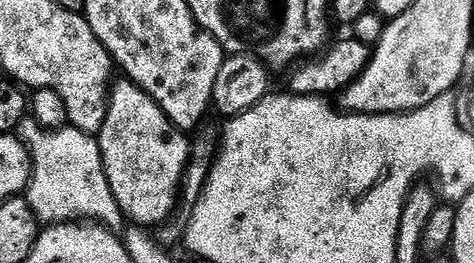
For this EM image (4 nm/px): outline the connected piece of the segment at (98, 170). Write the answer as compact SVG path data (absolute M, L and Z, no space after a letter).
M32 117L24 118L17 130L20 140L27 146L32 159L32 177L25 193L28 206L35 213L38 222L45 225L56 225L62 222L95 222L113 232L125 229L124 213L118 208L118 200L114 200L114 192L110 192L110 180L106 180L106 168L102 160L99 141L91 134L83 134L72 126L63 126L58 130L47 130L38 125Z

